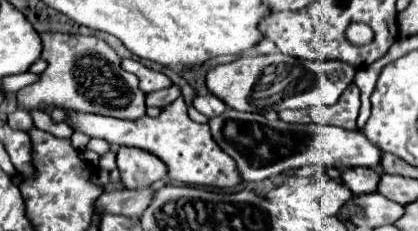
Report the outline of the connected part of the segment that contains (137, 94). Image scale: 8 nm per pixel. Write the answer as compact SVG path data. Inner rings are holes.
M40 33L40 37L44 41L42 59L48 61L48 69L40 75L40 81L18 91L20 107L64 107L78 113L98 113L118 119L140 119L146 115L146 95L138 87L136 75L120 67L120 57L106 41L66 33Z

